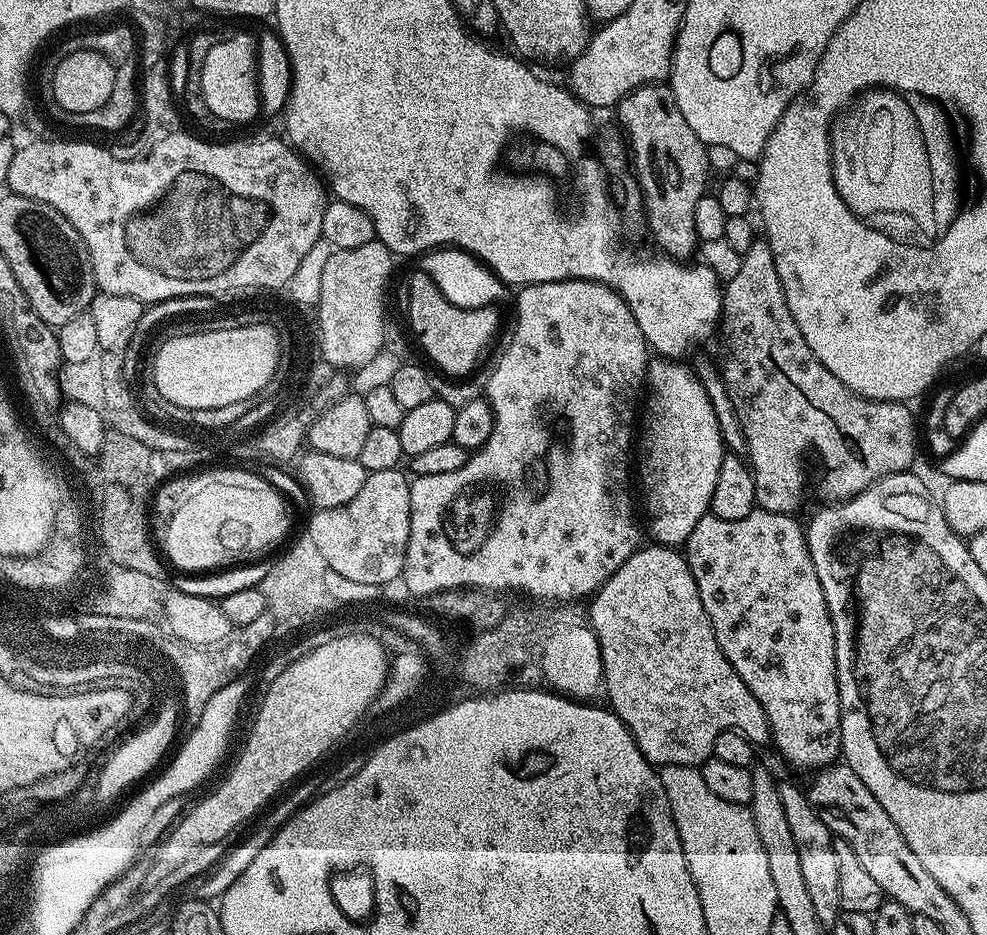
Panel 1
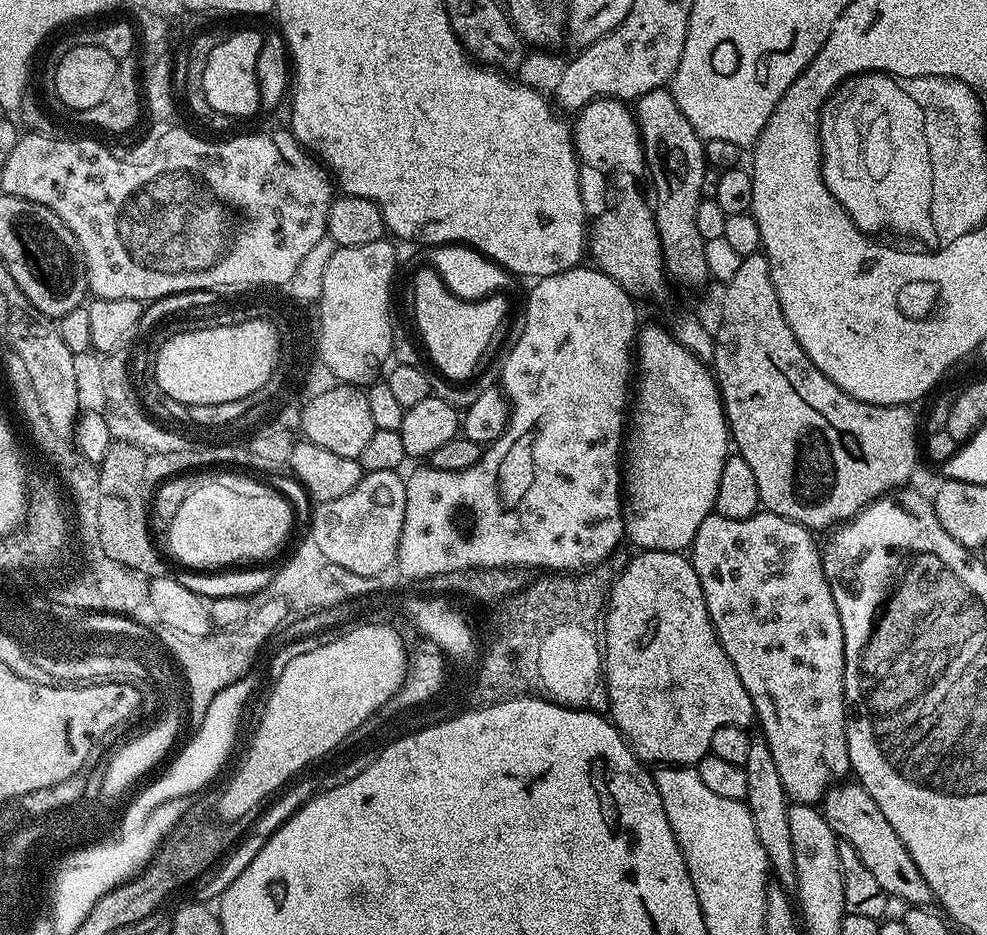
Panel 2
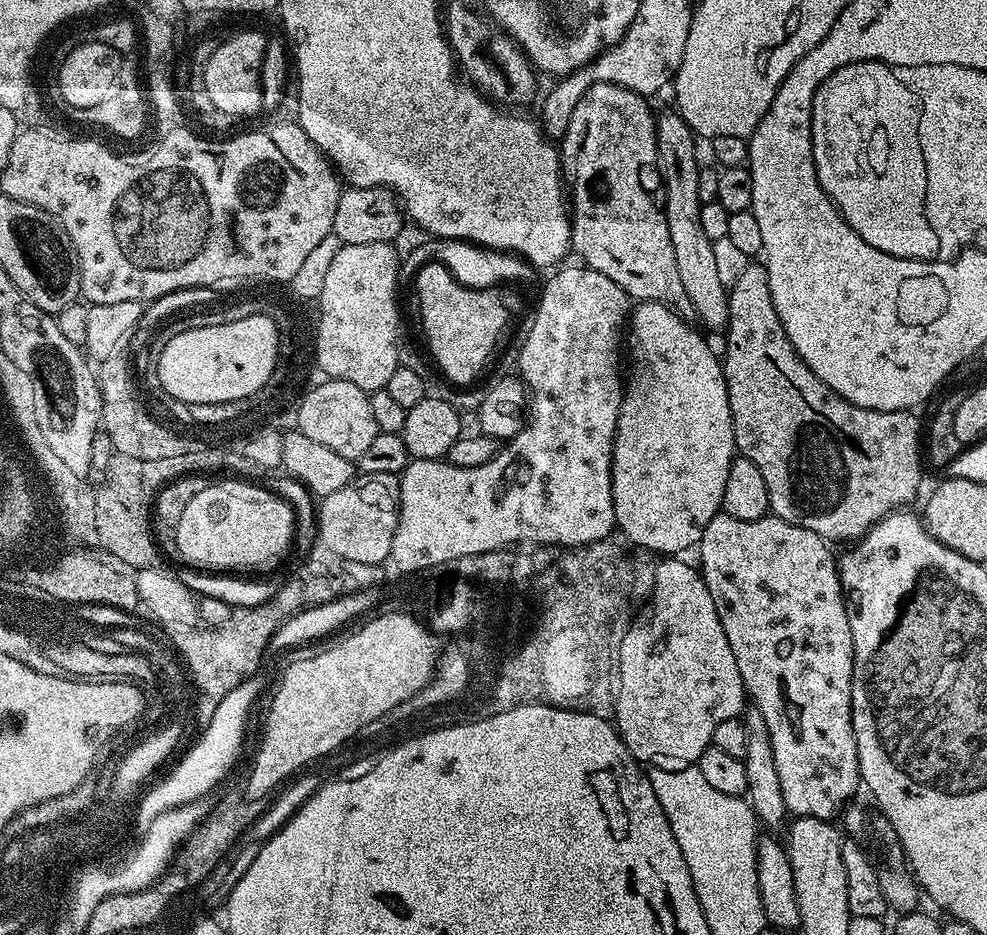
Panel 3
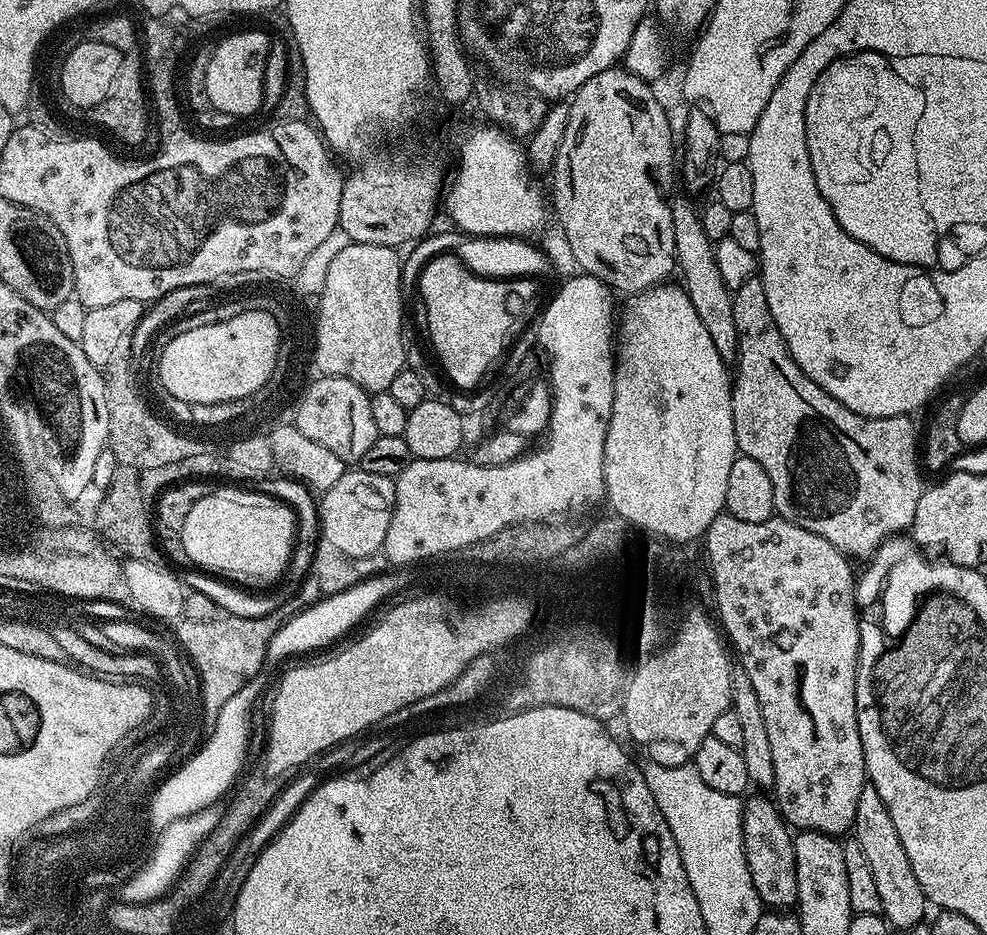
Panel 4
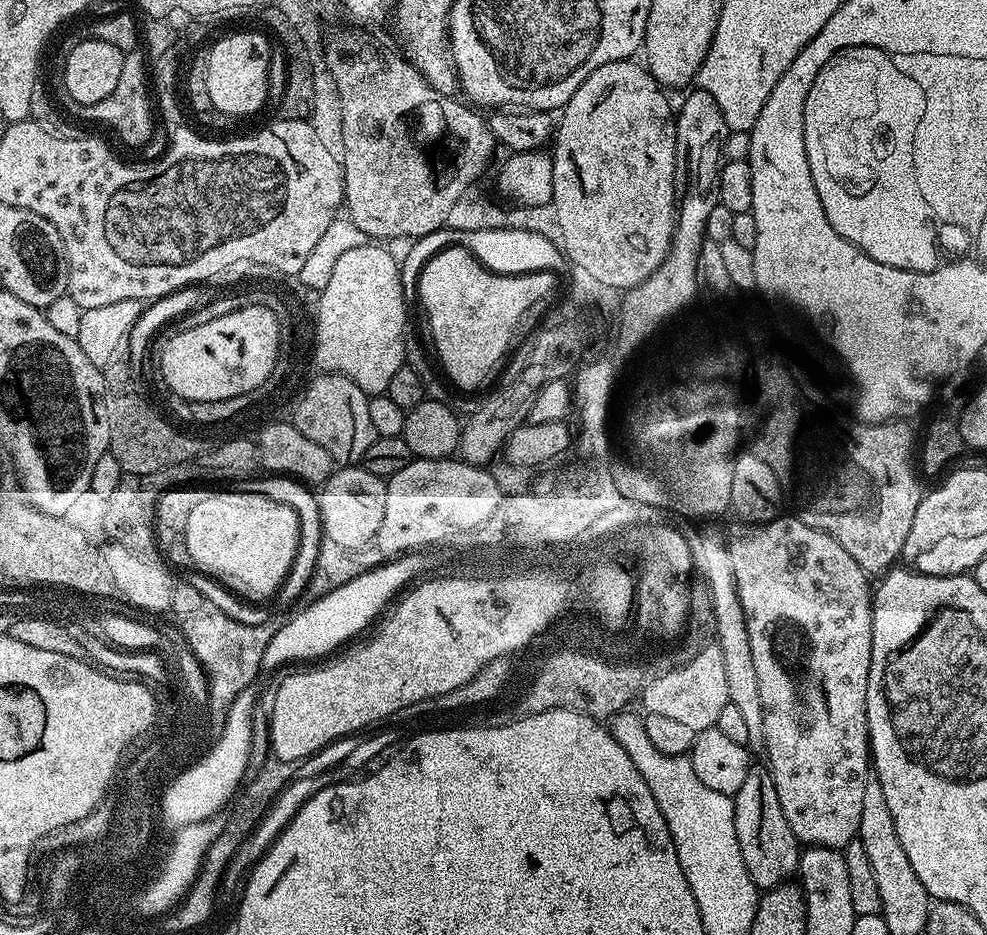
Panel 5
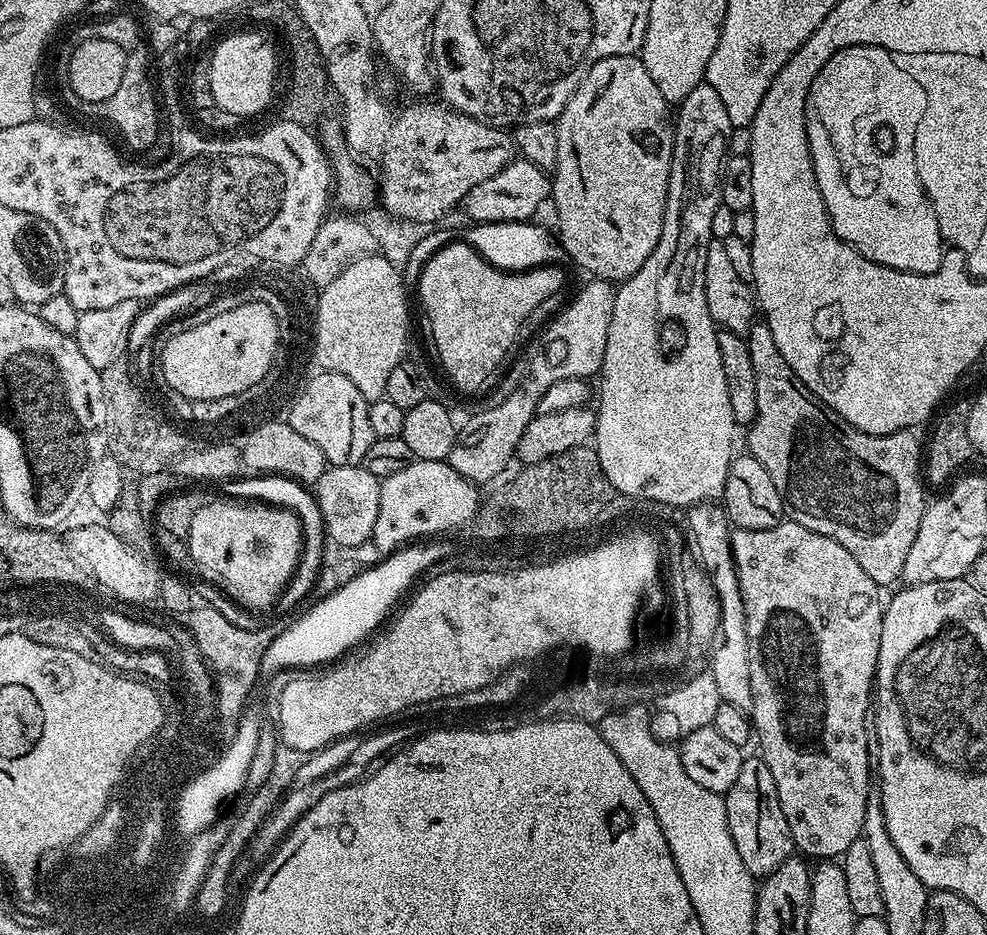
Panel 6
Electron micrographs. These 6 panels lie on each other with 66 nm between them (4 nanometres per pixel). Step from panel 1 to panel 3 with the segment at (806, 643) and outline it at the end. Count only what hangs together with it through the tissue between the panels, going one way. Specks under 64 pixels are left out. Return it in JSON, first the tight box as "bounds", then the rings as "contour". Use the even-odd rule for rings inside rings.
{"bounds":[698,514,862,821],"contour":[[[719,514],[710,519],[709,525],[706,526],[705,532],[701,536],[698,545],[698,552],[700,552],[698,571],[703,576],[706,586],[710,590],[710,598],[714,598],[714,610],[718,610],[718,618],[722,622],[722,630],[726,630],[726,642],[730,642],[730,650],[734,650],[734,662],[738,662],[738,674],[742,674],[745,693],[750,697],[754,707],[762,714],[762,718],[766,718],[766,730],[770,730],[770,746],[774,746],[774,763],[778,765],[778,779],[780,779],[782,785],[782,799],[786,801],[789,813],[793,817],[809,816],[810,818],[835,821],[843,813],[849,801],[851,801],[848,799],[855,794],[856,787],[858,789],[861,787],[862,781],[860,778],[860,767],[858,766],[858,746],[854,742],[854,726],[852,725],[852,667],[854,666],[854,646],[852,645],[852,635],[850,634],[850,618],[844,605],[844,588],[840,584],[838,560],[835,555],[832,557],[832,552],[828,548],[831,548],[829,541],[823,540],[818,534],[814,534],[814,530],[806,530],[797,524],[779,520],[778,517],[771,514],[757,520],[743,520],[742,518]]]}

